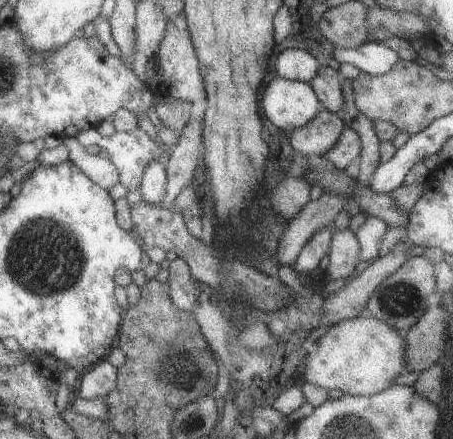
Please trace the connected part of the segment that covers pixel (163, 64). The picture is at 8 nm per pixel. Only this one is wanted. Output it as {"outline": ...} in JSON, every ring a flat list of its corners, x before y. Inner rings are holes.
{"outline":[[168,23,156,55,160,79,168,97,188,101,190,105,204,99,204,87,198,75,198,63,188,29,176,29,174,23]]}

